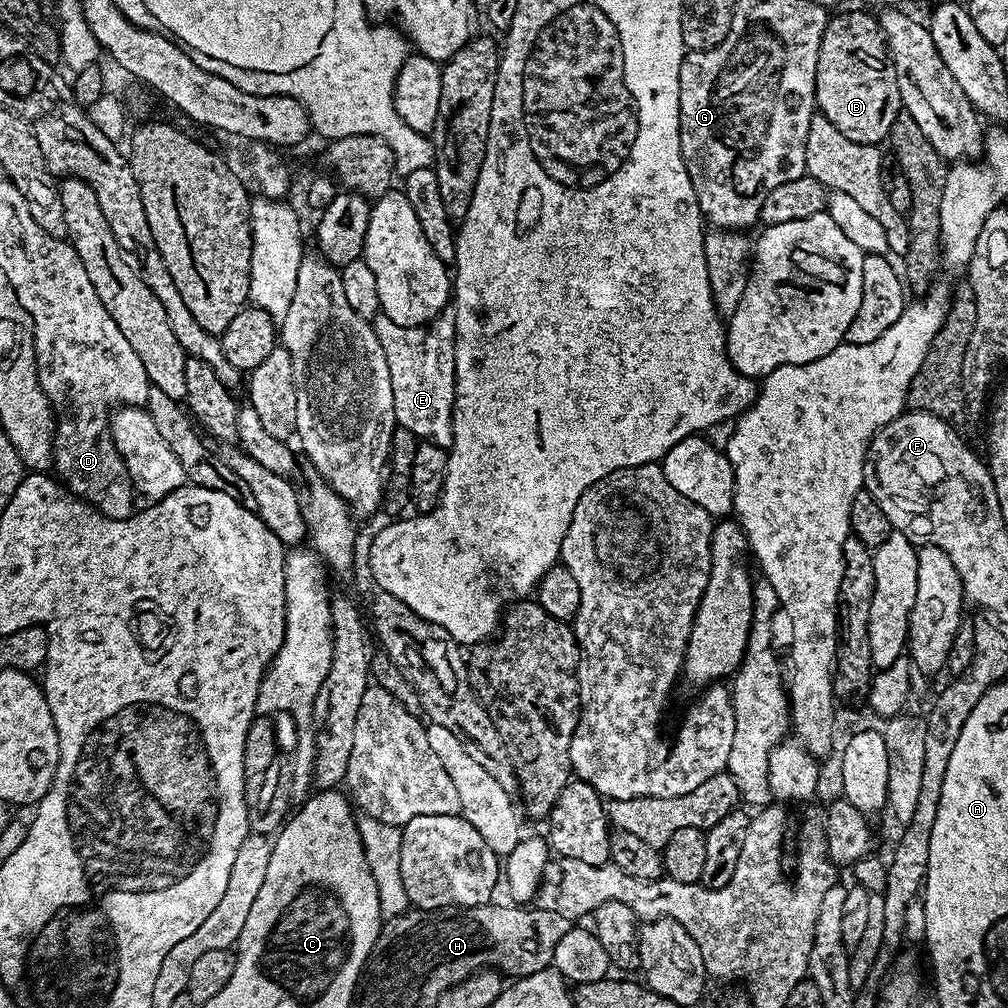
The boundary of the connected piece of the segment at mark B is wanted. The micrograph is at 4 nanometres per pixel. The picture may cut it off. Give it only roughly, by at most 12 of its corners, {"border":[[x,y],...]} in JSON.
{"border":[[828,21],[816,107],[850,142],[883,145],[902,110],[880,22]]}

